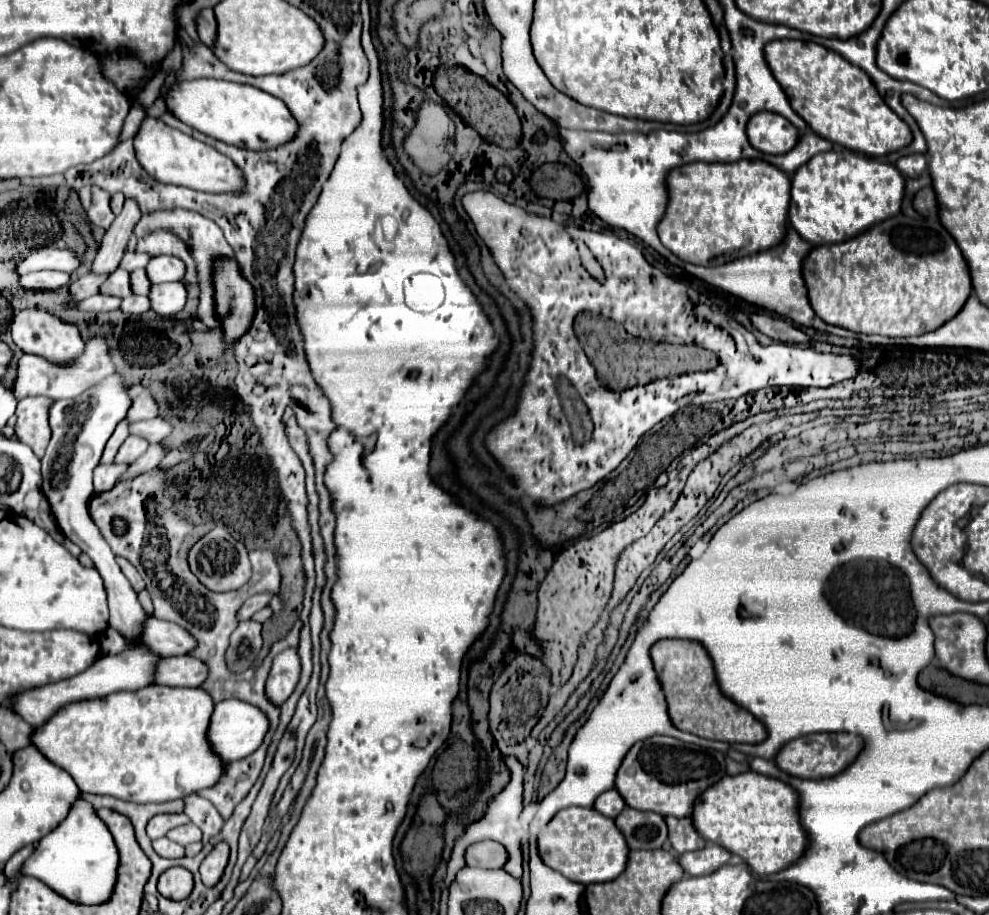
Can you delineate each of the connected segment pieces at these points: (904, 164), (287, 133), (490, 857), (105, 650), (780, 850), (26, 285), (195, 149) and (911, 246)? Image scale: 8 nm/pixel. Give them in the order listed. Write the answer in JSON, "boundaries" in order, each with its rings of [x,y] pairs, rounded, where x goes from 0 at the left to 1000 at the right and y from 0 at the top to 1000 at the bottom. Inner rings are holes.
{"boundaries":[[[[920,168],[920,170],[912,170],[908,173],[906,181],[910,184],[910,188],[914,192],[920,192],[920,195],[928,195],[934,186],[936,186],[936,170],[934,168]]],[[[202,85],[202,87],[184,87],[176,90],[168,103],[164,103],[168,111],[168,120],[190,136],[192,140],[220,151],[229,157],[237,157],[253,164],[269,164],[287,157],[297,149],[301,136],[293,127],[289,114],[285,114],[279,105],[265,101],[257,94],[247,94],[229,87]]],[[[487,918],[481,922],[475,922],[469,931],[471,946],[483,946],[483,949],[508,949],[512,942],[512,929],[508,922],[499,918]]],[[[109,684],[107,691],[101,695],[101,713],[103,715],[117,717],[117,715],[125,713],[127,706],[129,706],[129,699],[117,686],[113,686],[113,684]]],[[[766,844],[732,848],[714,861],[702,879],[700,898],[712,918],[752,938],[762,955],[789,953],[815,929],[815,911],[807,896],[807,868],[797,857]]],[[[42,295],[42,297],[32,297],[18,304],[18,310],[22,317],[57,317],[67,313],[69,306],[71,306],[71,299],[67,297]]],[[[148,127],[135,149],[135,164],[138,173],[144,179],[144,184],[166,201],[178,201],[178,203],[192,203],[196,208],[214,210],[214,212],[231,212],[241,210],[245,205],[245,188],[237,184],[237,177],[222,168],[218,162],[168,138],[160,129]]],[[[914,234],[902,236],[892,245],[884,245],[884,249],[878,249],[851,267],[821,271],[821,275],[811,284],[811,304],[825,345],[835,354],[900,369],[930,367],[950,358],[950,354],[957,354],[957,350],[971,341],[973,332],[983,321],[979,289],[957,249],[948,240],[924,240]]]]}

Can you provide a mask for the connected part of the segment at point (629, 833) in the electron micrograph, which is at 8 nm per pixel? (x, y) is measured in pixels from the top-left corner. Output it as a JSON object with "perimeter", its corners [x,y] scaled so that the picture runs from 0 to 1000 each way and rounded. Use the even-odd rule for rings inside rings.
{"perimeter":[[[631,883],[621,898],[633,916],[637,929],[665,929],[675,916],[673,898],[663,887]]]}

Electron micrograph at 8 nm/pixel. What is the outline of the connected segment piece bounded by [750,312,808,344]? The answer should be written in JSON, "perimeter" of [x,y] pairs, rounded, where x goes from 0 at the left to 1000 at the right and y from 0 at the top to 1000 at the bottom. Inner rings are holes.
{"perimeter":[[[758,343],[760,356],[768,361],[770,365],[779,367],[785,374],[795,374],[795,376],[807,376],[807,374],[817,374],[815,365],[811,365],[807,358],[799,356],[797,350],[779,345],[779,343]]]}

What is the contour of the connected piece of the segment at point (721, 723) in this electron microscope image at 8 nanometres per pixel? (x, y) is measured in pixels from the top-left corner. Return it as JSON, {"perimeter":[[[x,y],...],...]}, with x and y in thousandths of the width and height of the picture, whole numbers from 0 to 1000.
{"perimeter":[[[665,699],[657,708],[657,719],[675,767],[675,783],[686,798],[736,813],[766,813],[775,807],[772,791],[728,756],[722,741],[722,726],[710,704],[698,699]]]}

